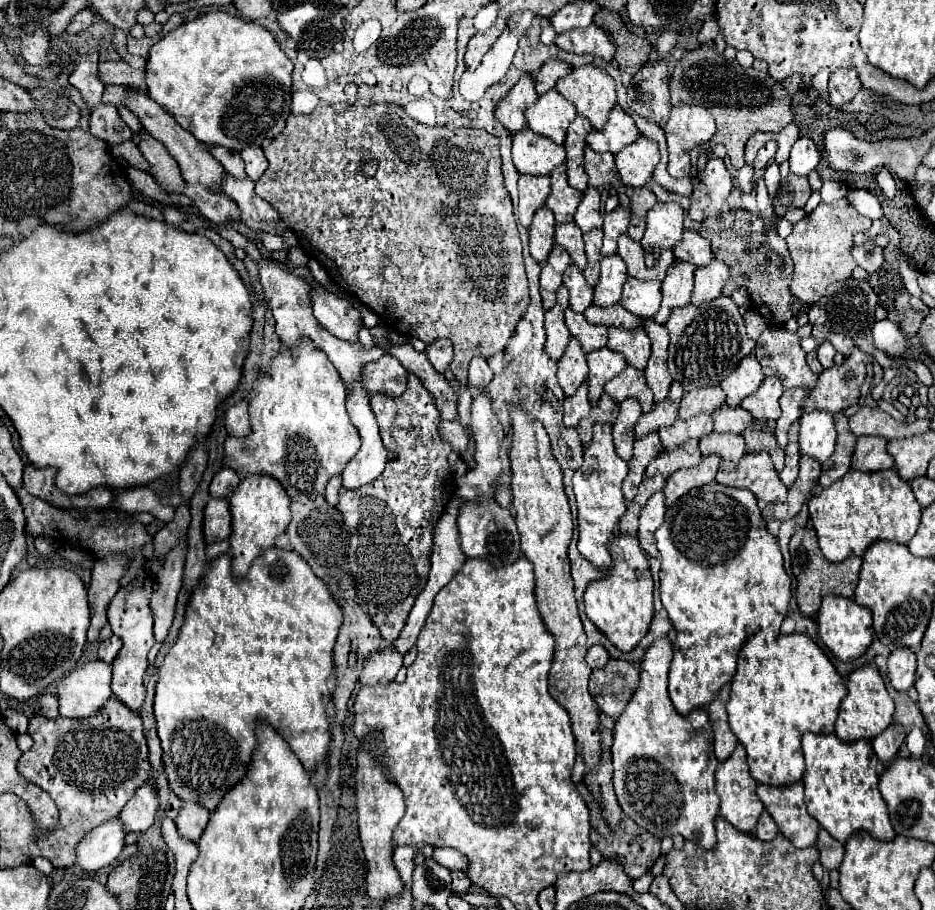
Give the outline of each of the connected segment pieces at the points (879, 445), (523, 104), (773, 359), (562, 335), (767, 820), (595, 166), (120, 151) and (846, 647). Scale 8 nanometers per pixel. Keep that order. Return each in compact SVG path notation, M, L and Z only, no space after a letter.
M861 436L857 438L851 468L861 472L877 472L893 468L893 458L885 450L887 440L879 436Z
M521 76L521 80L509 90L509 94L497 104L495 118L511 132L519 132L527 128L525 120L525 108L533 106L537 102L535 82L531 76Z
M767 328L755 348L755 356L763 366L765 376L781 378L783 388L807 388L811 390L817 382L817 376L809 370L805 352L795 334L783 332L771 338L771 328Z
M561 286L557 290L557 304L545 312L545 330L547 330L547 342L545 342L545 354L551 360L559 360L567 348L567 342L571 338L565 320L563 320L563 312L569 306L569 292L565 286Z
M763 812L761 818L759 818L759 822L757 822L755 836L761 838L761 840L773 840L777 836L777 832L779 830L777 830L777 824L773 822L773 818L767 812Z
M589 146L585 148L585 172L589 174L589 186L599 188L599 186L613 186L619 196L619 204L623 208L629 206L629 198L625 194L625 186L621 184L621 178L617 176L615 170L615 158L613 154L605 152L593 152Z
M125 142L125 144L119 144L119 146L113 146L113 144L107 144L107 148L109 148L109 152L113 154L113 156L123 156L133 168L137 168L137 170L147 170L149 166L147 166L147 160L141 156L141 152L139 152L139 148L133 144L133 142Z
M827 596L823 598L823 604L819 608L817 616L817 628L819 638L825 644L825 648L837 658L837 660L855 660L869 648L873 640L873 628L871 628L871 612L857 602L841 596Z

